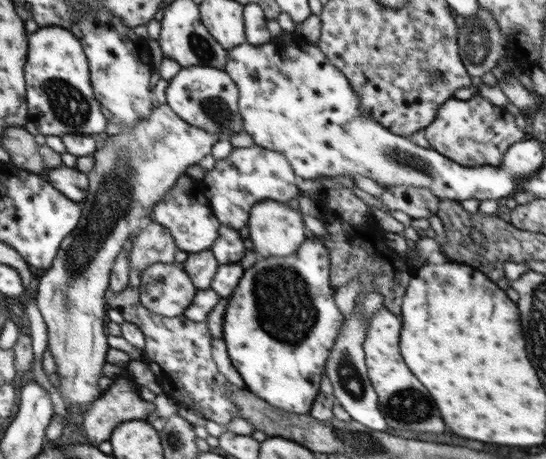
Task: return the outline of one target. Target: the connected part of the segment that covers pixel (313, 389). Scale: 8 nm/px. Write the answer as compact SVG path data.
M305 239L294 253L286 257L260 258L250 269L244 270L238 286L228 297L221 339L227 344L232 365L248 390L283 412L309 413L318 397L323 375L327 373L327 357L345 321L334 302L335 289L329 280L330 257L329 249L318 239Z

